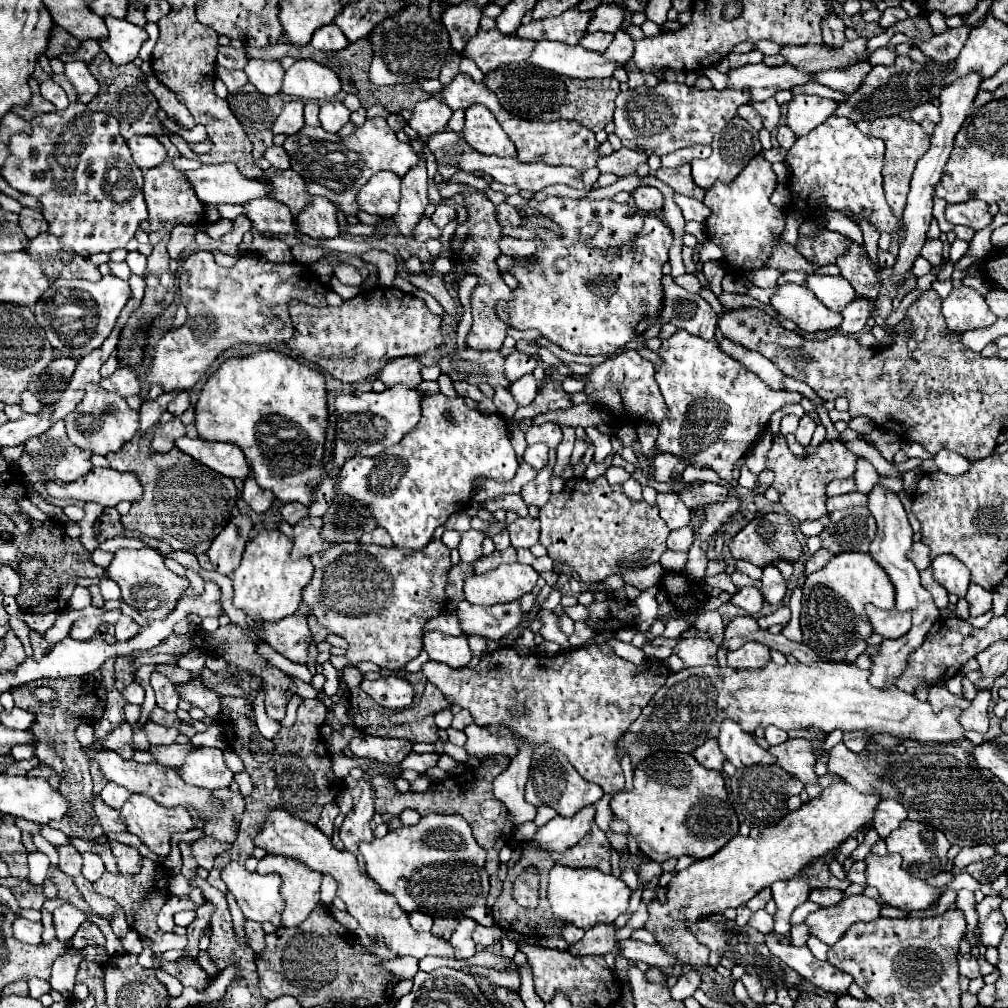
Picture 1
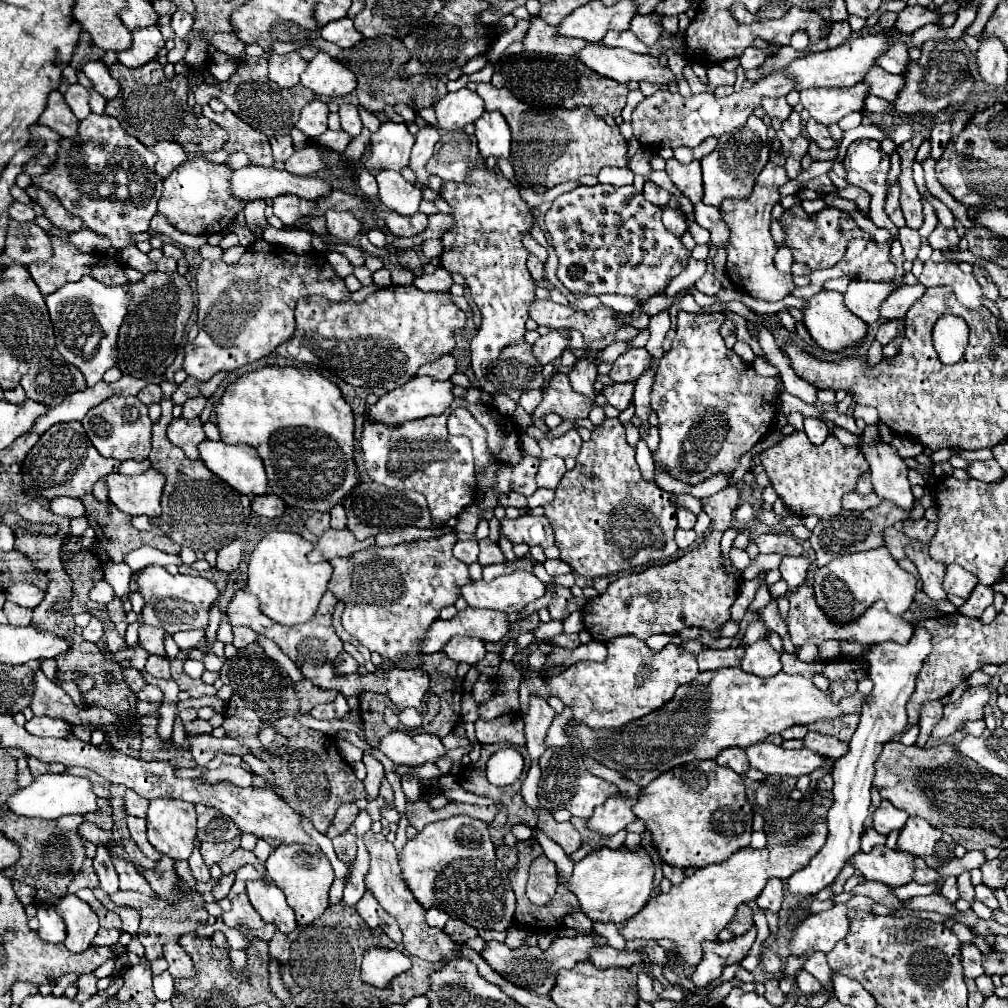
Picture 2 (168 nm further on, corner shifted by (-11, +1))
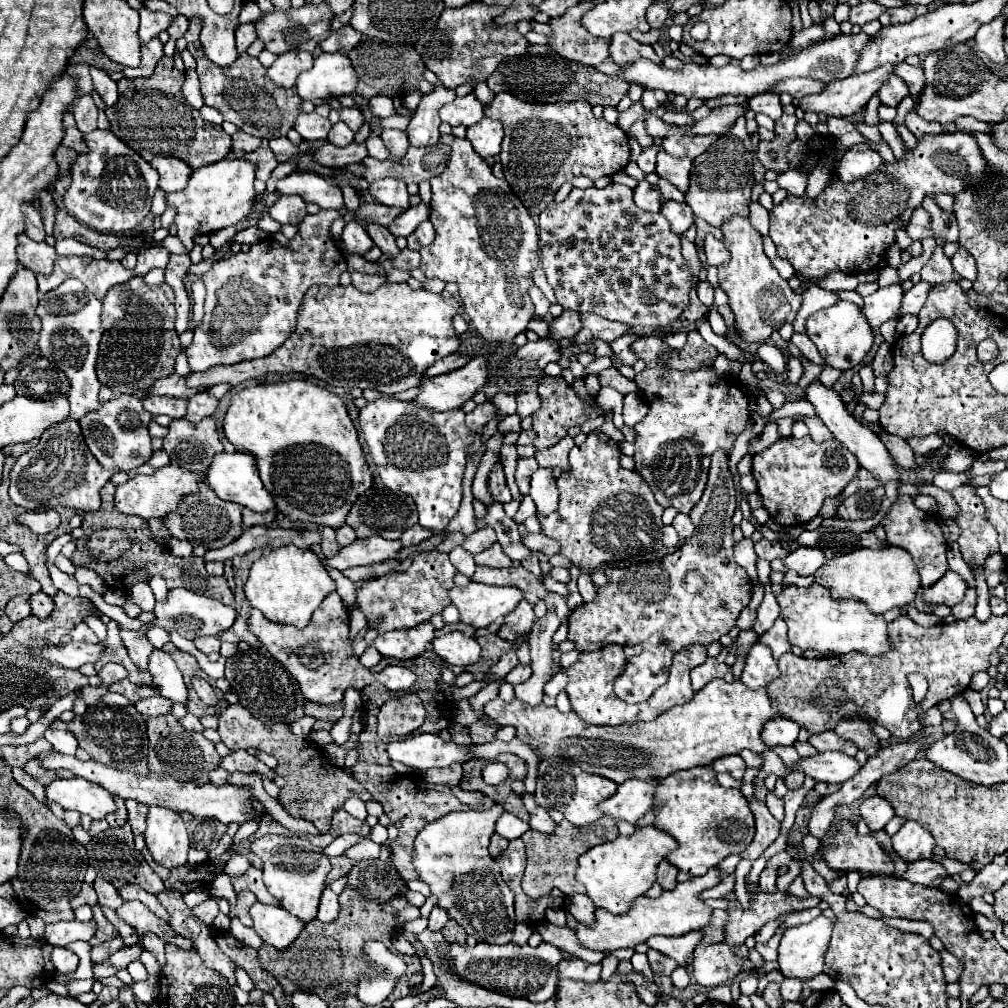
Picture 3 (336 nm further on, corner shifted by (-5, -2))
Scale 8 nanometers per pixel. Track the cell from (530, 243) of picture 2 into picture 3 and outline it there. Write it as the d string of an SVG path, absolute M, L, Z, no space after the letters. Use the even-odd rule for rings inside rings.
M537 267L535 271L533 271L533 283L545 293L545 297L551 301L551 303L557 303L557 299L555 299L555 295L553 295L553 289L551 289L551 285L547 283L547 277L545 277L545 271L541 269L541 267Z

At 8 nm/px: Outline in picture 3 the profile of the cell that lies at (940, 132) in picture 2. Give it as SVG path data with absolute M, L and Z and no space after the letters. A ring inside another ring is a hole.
M913 111L907 115L905 125L907 125L907 129L909 129L917 139L923 139L925 133L937 133L937 131L941 131L939 125L931 125L931 123L925 121L925 119L919 119L919 115L913 115Z

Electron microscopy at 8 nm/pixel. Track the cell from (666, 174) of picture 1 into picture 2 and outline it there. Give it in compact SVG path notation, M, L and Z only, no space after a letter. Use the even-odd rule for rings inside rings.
M675 158L667 160L667 174L671 182L689 196L691 202L699 202L703 198L703 182L701 182L701 164L693 160L691 164L681 164Z

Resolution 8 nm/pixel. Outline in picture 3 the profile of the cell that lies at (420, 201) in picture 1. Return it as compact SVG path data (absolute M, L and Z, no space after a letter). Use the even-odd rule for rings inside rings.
M435 85L433 93L423 95L419 107L415 109L415 115L407 127L407 137L413 147L429 147L439 143L439 107L453 101L457 95L453 89L447 89L443 85Z

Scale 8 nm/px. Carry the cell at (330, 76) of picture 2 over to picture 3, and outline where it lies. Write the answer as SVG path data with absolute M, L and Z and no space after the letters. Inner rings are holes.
M321 53L309 71L297 77L297 93L305 101L323 99L327 95L341 97L355 91L357 77L351 61L343 53Z

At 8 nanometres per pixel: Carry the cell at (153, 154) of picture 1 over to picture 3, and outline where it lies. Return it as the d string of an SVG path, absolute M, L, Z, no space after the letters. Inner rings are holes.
M157 155L153 157L151 165L159 171L159 187L163 191L179 191L187 185L187 175L191 175L191 167L187 167L187 163L183 163L183 159L177 157L163 157Z

